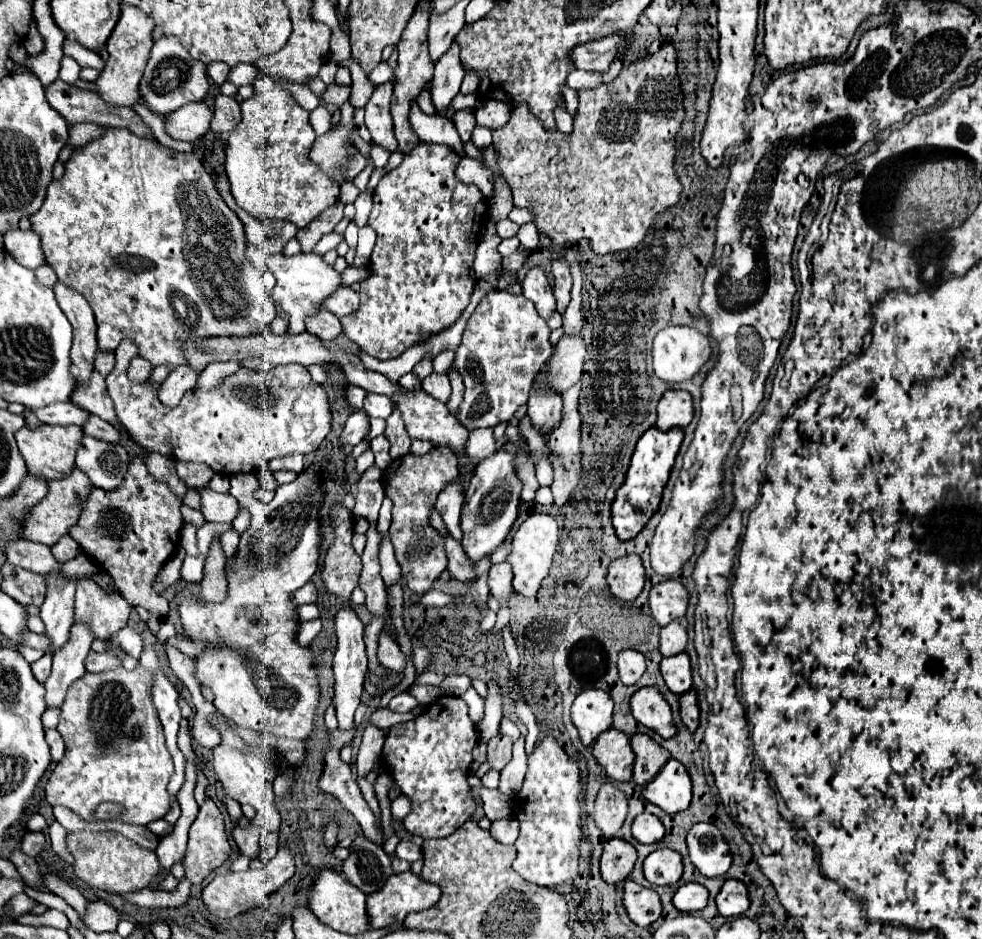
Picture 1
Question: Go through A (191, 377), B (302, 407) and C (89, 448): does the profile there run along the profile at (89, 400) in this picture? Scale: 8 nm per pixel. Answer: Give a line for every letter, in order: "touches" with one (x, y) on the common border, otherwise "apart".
A: apart
B: touches (112, 401)
C: apart

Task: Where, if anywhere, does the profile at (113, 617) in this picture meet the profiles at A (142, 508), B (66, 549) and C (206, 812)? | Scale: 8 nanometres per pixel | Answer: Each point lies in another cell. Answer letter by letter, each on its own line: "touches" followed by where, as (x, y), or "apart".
A: touches (126, 599)
B: apart
C: apart

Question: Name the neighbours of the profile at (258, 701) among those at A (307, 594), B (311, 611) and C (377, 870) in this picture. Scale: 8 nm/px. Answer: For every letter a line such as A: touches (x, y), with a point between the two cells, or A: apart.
A: touches (295, 590)
B: touches (297, 614)
C: apart

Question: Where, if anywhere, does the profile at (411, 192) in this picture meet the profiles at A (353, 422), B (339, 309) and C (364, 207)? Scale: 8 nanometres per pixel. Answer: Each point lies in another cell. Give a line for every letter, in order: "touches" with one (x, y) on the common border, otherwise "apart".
A: apart
B: touches (353, 310)
C: touches (371, 208)

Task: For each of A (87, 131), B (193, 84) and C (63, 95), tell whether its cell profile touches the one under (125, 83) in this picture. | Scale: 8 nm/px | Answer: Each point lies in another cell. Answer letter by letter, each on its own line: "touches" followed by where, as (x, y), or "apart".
A: apart
B: touches (143, 72)
C: touches (110, 105)

